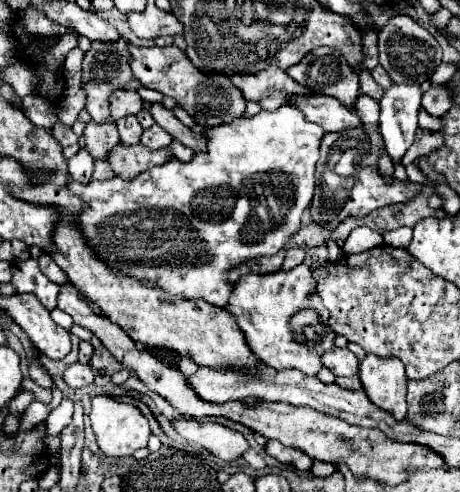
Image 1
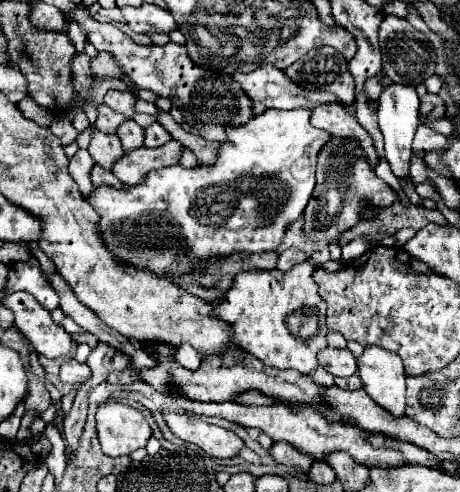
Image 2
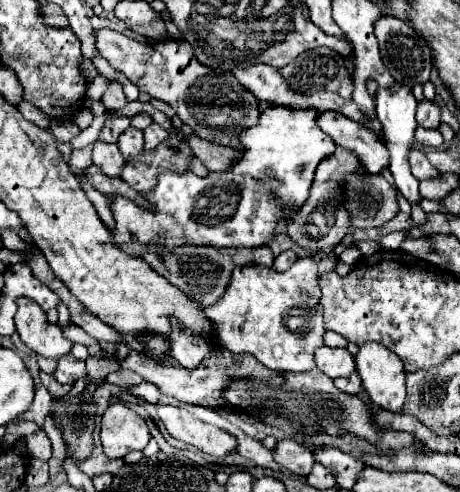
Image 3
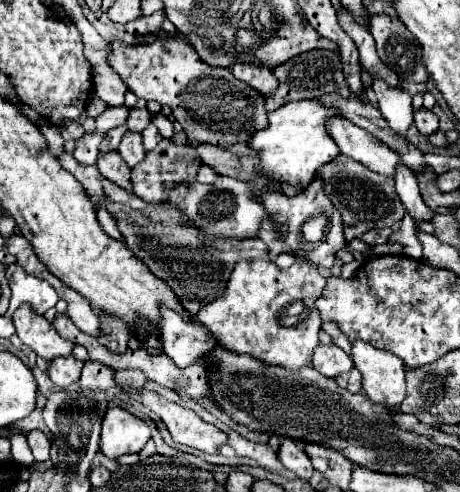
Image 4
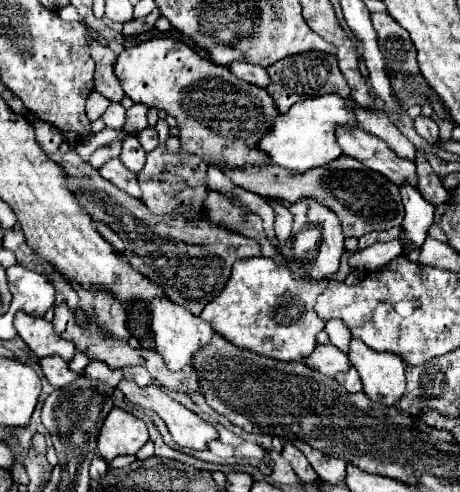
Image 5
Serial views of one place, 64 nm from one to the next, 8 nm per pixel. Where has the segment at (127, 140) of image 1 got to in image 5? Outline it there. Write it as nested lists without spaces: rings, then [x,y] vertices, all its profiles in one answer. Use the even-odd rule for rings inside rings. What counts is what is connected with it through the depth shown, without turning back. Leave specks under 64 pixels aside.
[[[130,134],[130,136],[124,140],[120,160],[122,160],[124,166],[128,166],[128,170],[134,172],[134,174],[138,174],[140,168],[144,166],[146,152],[144,152],[144,148],[138,144],[138,138],[136,138],[134,134]]]

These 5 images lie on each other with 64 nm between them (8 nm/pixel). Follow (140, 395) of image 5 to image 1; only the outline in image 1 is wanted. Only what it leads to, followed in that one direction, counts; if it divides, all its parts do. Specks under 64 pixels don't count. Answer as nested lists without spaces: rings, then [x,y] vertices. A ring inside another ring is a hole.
[[[182,418],[182,420],[172,420],[172,426],[188,442],[202,446],[216,458],[222,458],[228,462],[240,458],[250,448],[246,438],[240,432],[230,430],[216,422],[198,422],[198,420]]]

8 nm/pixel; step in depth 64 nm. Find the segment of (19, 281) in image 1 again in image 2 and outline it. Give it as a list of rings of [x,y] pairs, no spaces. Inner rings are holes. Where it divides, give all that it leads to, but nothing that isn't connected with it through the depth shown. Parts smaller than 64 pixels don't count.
[[[30,258],[28,262],[16,262],[10,266],[8,280],[4,284],[4,296],[18,290],[32,294],[46,310],[58,308],[58,296],[52,286],[44,280],[40,262],[36,258]]]

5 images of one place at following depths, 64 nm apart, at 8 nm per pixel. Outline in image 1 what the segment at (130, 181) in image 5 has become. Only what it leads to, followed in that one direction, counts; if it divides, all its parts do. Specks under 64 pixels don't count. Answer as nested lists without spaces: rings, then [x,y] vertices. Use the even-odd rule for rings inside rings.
[[[90,122],[84,130],[84,138],[86,138],[86,150],[92,154],[92,158],[100,158],[100,160],[108,160],[108,152],[112,152],[116,144],[120,144],[116,124],[110,122],[104,124]]]

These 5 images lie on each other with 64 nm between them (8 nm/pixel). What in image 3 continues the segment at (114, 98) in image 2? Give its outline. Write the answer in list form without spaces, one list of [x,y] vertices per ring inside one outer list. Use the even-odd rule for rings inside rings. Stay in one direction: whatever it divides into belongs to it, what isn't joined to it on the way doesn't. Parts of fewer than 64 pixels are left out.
[[[108,80],[108,88],[102,94],[102,102],[106,108],[122,108],[128,104],[128,100],[122,92],[122,84],[118,80]]]

